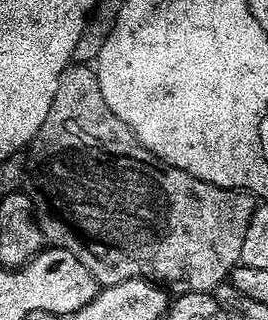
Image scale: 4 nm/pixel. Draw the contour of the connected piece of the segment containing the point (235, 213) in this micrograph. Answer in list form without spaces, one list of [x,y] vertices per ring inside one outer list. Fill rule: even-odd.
[[[63,77],[62,83],[56,88],[52,108],[48,108],[48,116],[44,116],[44,124],[40,124],[40,132],[28,147],[24,193],[30,198],[30,203],[34,205],[36,220],[42,229],[43,239],[47,243],[76,252],[79,263],[85,269],[87,266],[94,273],[95,280],[102,286],[111,286],[123,278],[137,276],[153,280],[155,283],[157,283],[156,281],[167,282],[170,285],[171,295],[174,296],[213,292],[218,285],[225,283],[231,277],[229,274],[241,260],[241,248],[252,219],[251,212],[246,211],[246,201],[248,201],[246,191],[225,190],[216,184],[208,184],[208,180],[200,180],[180,168],[172,168],[172,164],[168,164],[152,152],[148,152],[148,148],[144,148],[144,144],[140,144],[140,140],[132,132],[132,128],[128,128],[128,124],[124,124],[124,120],[120,120],[120,116],[110,113],[108,104],[104,104],[104,92],[100,92],[97,77],[70,77]]]

